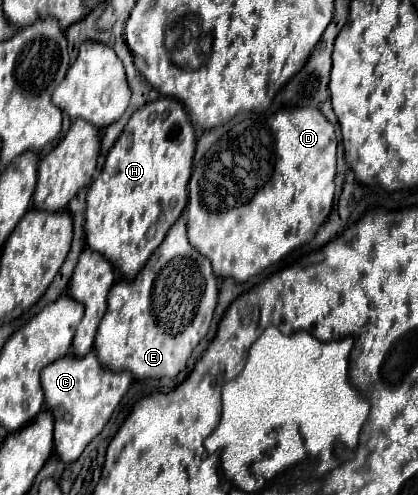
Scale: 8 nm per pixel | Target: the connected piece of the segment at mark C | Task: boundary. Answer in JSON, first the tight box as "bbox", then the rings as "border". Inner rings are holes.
{"bbox":[41,350,133,462],"border":[[[93,350],[83,358],[73,354],[63,356],[43,370],[41,384],[45,390],[45,404],[55,414],[55,452],[63,462],[75,462],[85,446],[103,430],[129,390],[131,380],[133,376],[127,372],[113,372],[101,366]]]}

